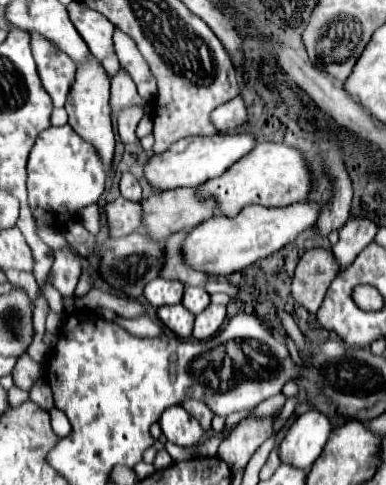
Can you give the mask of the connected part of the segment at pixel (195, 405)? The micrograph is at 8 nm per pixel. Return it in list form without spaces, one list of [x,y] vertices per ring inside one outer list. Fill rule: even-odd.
[[[186,399],[186,401],[182,401],[182,407],[184,407],[192,417],[196,417],[198,423],[200,423],[206,431],[210,429],[210,423],[212,423],[214,413],[204,405],[204,401],[200,401],[200,399]]]

